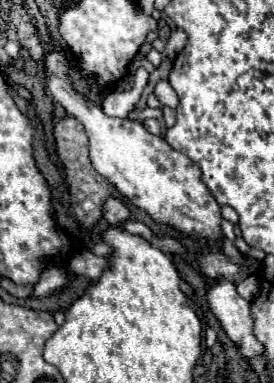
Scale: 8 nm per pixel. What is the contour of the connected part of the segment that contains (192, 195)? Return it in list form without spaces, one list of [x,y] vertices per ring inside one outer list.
[[[46,73],[46,85],[54,101],[84,125],[90,139],[90,159],[94,169],[126,199],[150,213],[154,221],[166,223],[186,235],[222,239],[220,205],[202,183],[200,167],[196,167],[196,163],[184,153],[174,151],[162,137],[148,133],[140,121],[108,117],[98,105],[74,91],[70,79]]]

